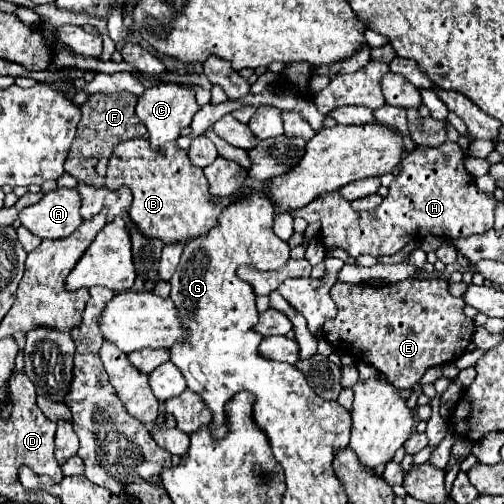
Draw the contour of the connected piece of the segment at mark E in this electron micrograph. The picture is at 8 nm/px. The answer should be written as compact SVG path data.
M405 279L383 287L335 283L331 297L339 313L323 325L325 341L359 363L375 365L397 389L409 389L433 365L453 363L475 333L473 319L463 315L465 301L453 297L443 279Z

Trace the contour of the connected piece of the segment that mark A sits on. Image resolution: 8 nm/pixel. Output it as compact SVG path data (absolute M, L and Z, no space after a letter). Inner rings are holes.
M55 189L19 213L19 221L39 239L69 237L81 223L81 199L77 189Z

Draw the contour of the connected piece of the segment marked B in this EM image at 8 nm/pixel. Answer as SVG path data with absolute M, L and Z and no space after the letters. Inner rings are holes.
M131 139L119 143L113 149L105 187L117 191L123 185L133 193L129 215L137 231L143 237L161 239L165 245L173 245L175 241L189 243L193 241L193 237L209 233L209 229L217 225L221 211L241 199L241 195L213 197L209 193L209 181L205 179L203 169L197 169L189 161L187 151L183 151L177 143L169 143L153 151L147 139Z

